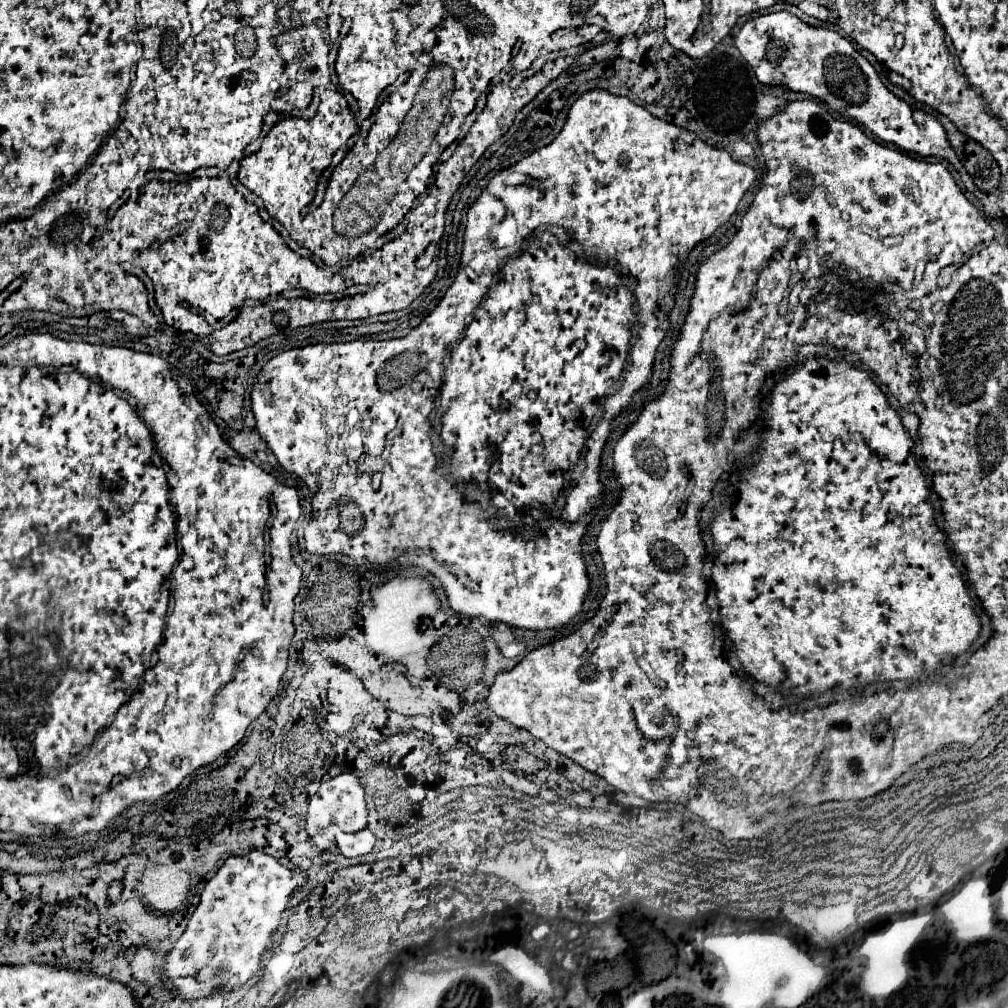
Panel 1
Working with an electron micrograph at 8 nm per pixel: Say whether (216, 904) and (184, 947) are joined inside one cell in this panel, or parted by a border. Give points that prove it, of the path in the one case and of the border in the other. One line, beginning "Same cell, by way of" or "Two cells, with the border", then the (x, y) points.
Same cell, by way of (212, 919), (199, 940), (187, 943)

